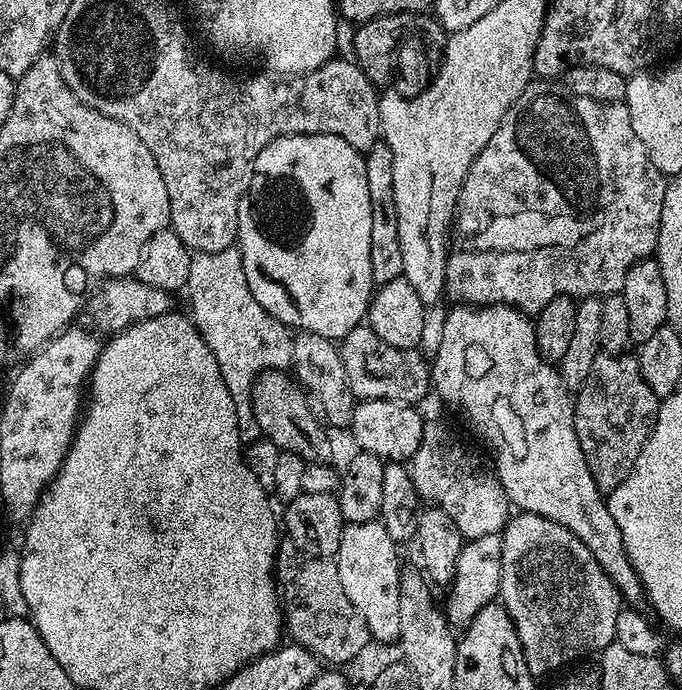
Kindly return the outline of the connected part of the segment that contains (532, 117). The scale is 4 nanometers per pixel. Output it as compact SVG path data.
M530 86L506 110L500 119L494 138L474 158L470 170L460 188L458 211L450 225L450 243L444 270L444 291L447 298L460 306L483 306L485 304L504 304L516 308L523 314L537 314L556 296L571 298L603 298L619 293L626 274L639 260L651 257L656 249L656 232L660 228L666 177L650 162L646 146L638 142L634 126L630 126L628 107L622 102L599 104L585 96L573 96L559 100L556 96L544 96L536 86Z

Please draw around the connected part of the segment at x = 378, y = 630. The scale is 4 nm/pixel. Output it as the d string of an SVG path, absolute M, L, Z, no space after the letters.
M371 520L347 525L334 557L342 590L346 590L346 598L350 598L354 610L358 610L358 614L364 619L369 637L373 641L381 640L384 644L390 643L391 640L393 643L400 635L398 630L400 585L398 568L392 565L392 548L394 541L386 534L384 525Z

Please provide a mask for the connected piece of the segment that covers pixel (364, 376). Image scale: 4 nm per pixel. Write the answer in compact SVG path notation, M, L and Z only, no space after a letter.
M367 326L350 330L350 334L339 341L338 347L348 388L357 401L385 400L416 406L430 392L430 364L416 348L386 346L386 342L382 342L382 338L378 338L378 334Z

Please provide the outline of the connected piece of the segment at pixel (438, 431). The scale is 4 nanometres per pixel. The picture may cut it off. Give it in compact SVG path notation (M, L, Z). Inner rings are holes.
M425 423L422 440L410 461L412 481L421 501L437 504L439 511L460 531L465 541L482 538L482 534L500 532L510 519L508 496L502 490L495 471L483 468L468 453L468 448L448 432L444 424Z

